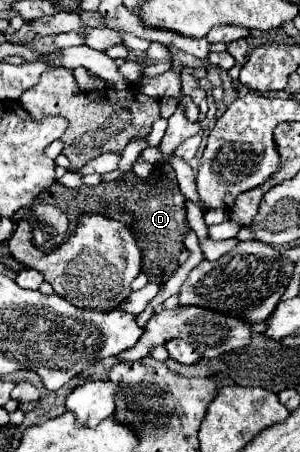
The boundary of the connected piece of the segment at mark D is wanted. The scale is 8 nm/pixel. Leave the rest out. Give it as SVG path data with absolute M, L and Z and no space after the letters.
M170 164L156 166L152 178L140 180L134 172L124 174L118 180L112 182L102 182L98 186L80 186L80 188L66 188L58 182L52 184L50 190L46 190L40 196L40 202L54 204L62 212L68 214L70 218L70 230L68 236L74 234L74 228L78 226L78 220L82 214L104 214L104 206L116 206L122 212L134 214L138 226L130 228L134 236L138 236L138 248L142 248L142 272L148 276L150 282L156 284L166 284L168 278L178 270L178 254L184 244L184 236L188 232L188 220L186 220L186 206L184 206L184 196L178 188L176 172Z

